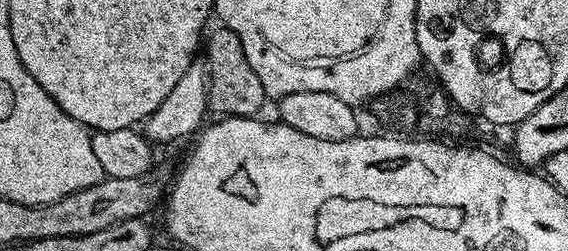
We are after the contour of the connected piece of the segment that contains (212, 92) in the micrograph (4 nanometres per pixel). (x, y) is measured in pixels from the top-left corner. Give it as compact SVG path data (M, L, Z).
M216 27L205 37L207 57L205 64L209 74L207 82L207 103L212 114L223 117L254 117L259 108L269 101L265 87L261 87L261 79L257 79L257 71L249 67L249 59L245 59L245 47L241 47L241 39L233 31Z

